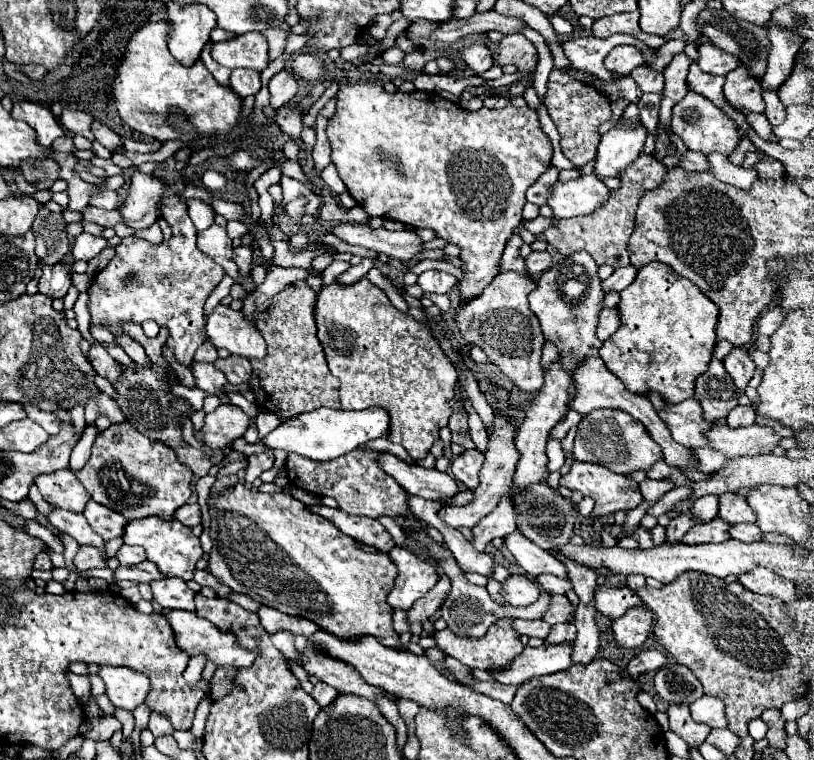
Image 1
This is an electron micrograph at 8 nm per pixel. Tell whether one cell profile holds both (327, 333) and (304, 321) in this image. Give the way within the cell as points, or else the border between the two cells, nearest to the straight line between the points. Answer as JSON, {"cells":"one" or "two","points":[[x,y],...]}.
{"cells":"two","points":[[317,294],[315,312],[313,313],[317,337],[322,345],[330,372],[339,379],[341,409]]}

